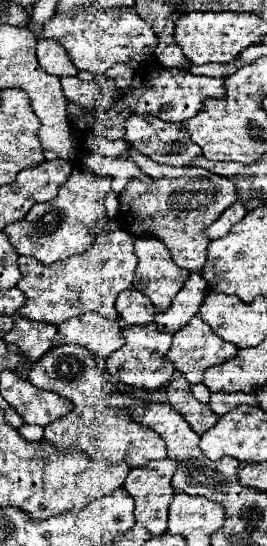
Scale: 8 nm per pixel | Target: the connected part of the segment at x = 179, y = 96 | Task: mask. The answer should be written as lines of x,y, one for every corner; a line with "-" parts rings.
160,68
158,78
146,78
136,76
134,84
140,84
138,88
128,88
118,100
116,110
132,110
132,114
154,114
160,120
166,122
186,122
188,118
196,116
200,112
204,98
220,98
224,96
224,80
216,80
210,76
194,76
190,72
180,72
176,68

